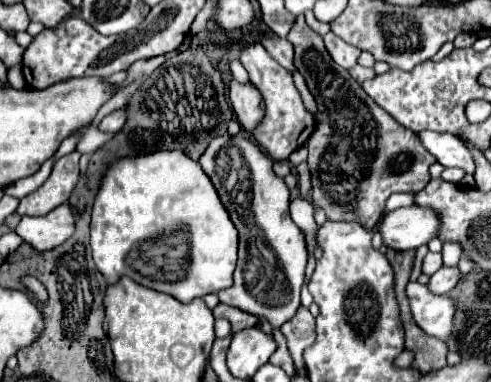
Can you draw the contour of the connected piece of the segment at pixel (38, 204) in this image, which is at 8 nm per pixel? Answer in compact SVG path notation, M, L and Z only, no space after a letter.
M71 152L53 164L53 170L43 186L21 198L17 214L43 216L53 208L65 204L79 180L79 152Z

